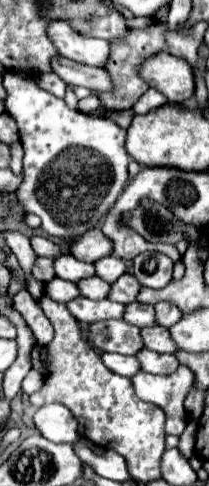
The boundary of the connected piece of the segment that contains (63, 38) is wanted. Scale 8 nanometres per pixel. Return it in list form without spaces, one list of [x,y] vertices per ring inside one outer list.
[[[50,22],[50,40],[58,46],[60,56],[70,58],[78,64],[104,68],[110,58],[110,42],[98,38],[82,38],[70,30],[68,22]]]

